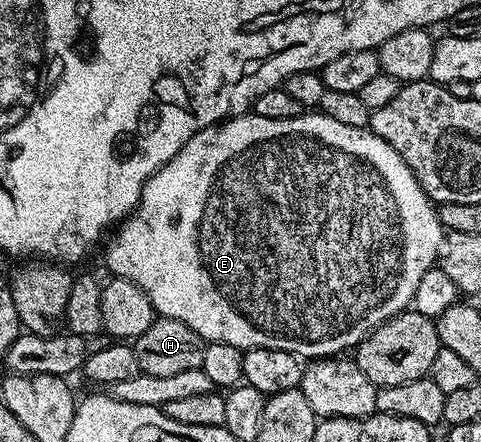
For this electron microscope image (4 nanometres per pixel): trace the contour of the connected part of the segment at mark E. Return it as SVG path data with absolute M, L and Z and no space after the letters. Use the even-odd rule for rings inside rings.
M249 111L198 131L174 159L145 183L140 202L120 222L115 233L116 237L107 238L108 246L104 249L109 274L125 277L142 287L159 316L186 323L205 343L221 341L242 350L290 351L301 359L332 359L347 354L344 353L347 349L355 350L383 321L405 312L413 304L418 283L437 264L446 236L437 206L390 143L374 135L371 128L346 127L319 111L306 111L294 119L262 119L262 115Z

